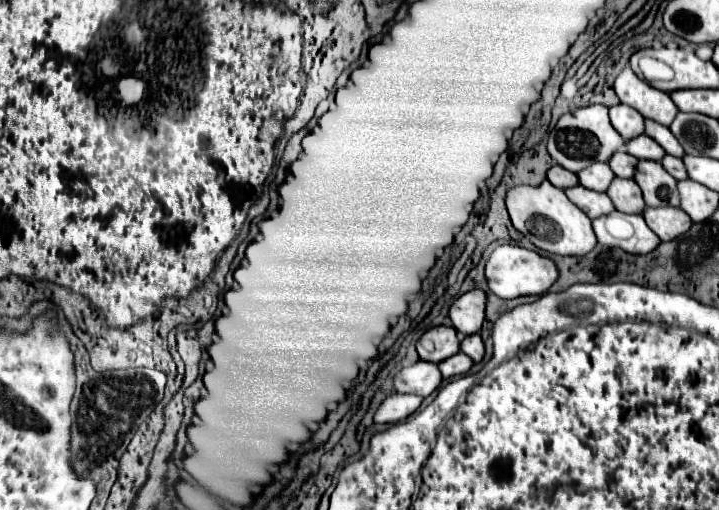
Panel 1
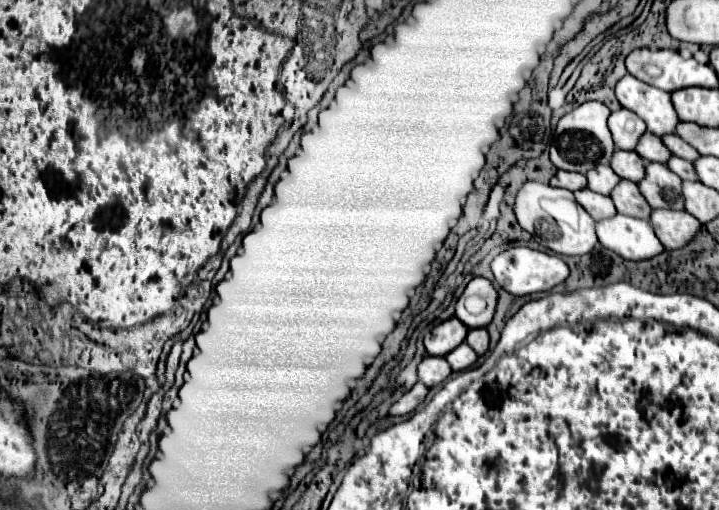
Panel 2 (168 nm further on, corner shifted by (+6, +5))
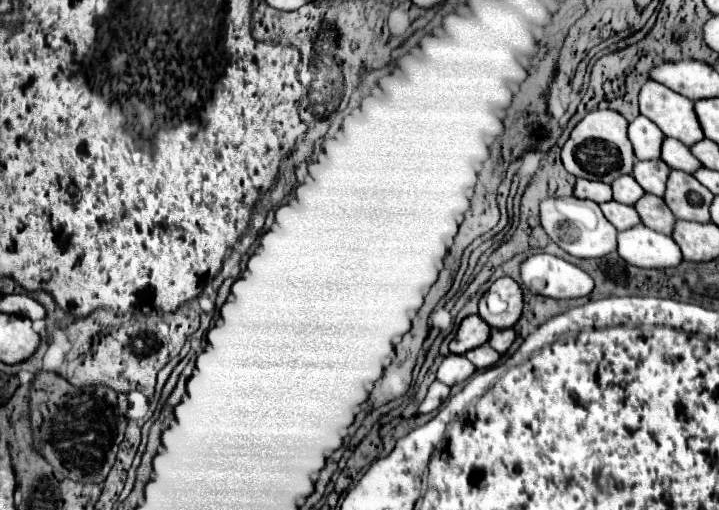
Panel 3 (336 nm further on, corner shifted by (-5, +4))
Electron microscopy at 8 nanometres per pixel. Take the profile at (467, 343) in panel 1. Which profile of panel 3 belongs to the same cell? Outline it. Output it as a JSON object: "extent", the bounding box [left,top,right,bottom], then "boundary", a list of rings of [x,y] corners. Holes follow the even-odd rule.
{"extent":[488,329,514,353],"boundary":[[[492,329],[488,345],[498,353],[506,353],[514,341],[514,329]]]}

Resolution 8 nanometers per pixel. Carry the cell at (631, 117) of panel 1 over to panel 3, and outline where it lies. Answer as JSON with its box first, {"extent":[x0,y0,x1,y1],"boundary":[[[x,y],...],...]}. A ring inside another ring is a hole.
{"extent":[628,115,664,161],"boundary":[[[638,115],[634,121],[630,121],[628,139],[640,161],[660,159],[660,145],[664,141],[664,133],[648,117]]]}

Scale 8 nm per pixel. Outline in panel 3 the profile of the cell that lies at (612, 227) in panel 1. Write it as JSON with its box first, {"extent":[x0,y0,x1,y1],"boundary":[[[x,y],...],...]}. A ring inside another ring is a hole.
{"extent":[618,225,682,267],"boundary":[[[634,225],[618,233],[618,255],[636,267],[676,267],[682,261],[680,247],[670,235],[652,231],[646,225]]]}

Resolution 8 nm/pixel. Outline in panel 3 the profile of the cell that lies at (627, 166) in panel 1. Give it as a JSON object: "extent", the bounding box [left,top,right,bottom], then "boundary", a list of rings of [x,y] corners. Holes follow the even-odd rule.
{"extent":[632,159,670,197],"boundary":[[[662,159],[636,161],[636,165],[632,169],[632,177],[642,185],[642,189],[646,193],[652,193],[658,197],[664,195],[664,185],[666,185],[668,173],[670,173],[670,167]]]}

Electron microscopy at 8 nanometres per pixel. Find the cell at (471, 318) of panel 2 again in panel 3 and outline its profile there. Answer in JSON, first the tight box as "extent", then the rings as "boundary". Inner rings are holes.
{"extent":[478,277,522,329],"boundary":[[[502,277],[492,283],[490,291],[478,303],[478,315],[494,329],[512,327],[522,313],[522,289],[520,285],[510,279]],[[500,309],[502,311],[496,311]]]}

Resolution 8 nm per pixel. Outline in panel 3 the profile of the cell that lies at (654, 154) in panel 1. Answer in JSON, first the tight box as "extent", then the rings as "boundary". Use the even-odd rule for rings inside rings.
{"extent":[660,137,700,173],"boundary":[[[666,137],[664,143],[662,143],[660,157],[672,169],[680,169],[680,171],[692,173],[692,169],[700,167],[700,163],[696,161],[696,157],[692,157],[690,149],[682,141],[678,141],[678,139],[668,139]]]}

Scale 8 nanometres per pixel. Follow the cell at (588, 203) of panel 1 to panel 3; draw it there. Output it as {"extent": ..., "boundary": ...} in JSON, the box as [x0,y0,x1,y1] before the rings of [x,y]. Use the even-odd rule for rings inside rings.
{"extent":[600,201,640,231],"boundary":[[[606,201],[600,205],[604,217],[620,231],[620,229],[628,229],[632,225],[638,225],[640,223],[640,217],[636,215],[636,209],[634,207],[628,207],[624,203],[618,203],[618,201]]]}

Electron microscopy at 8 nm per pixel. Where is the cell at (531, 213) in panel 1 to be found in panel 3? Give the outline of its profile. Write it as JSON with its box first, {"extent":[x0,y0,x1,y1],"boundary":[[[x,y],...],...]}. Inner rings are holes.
{"extent":[540,197,616,259],"boundary":[[[548,197],[540,203],[540,225],[546,235],[566,253],[580,259],[604,257],[616,249],[616,227],[602,217],[598,203],[578,197]]]}

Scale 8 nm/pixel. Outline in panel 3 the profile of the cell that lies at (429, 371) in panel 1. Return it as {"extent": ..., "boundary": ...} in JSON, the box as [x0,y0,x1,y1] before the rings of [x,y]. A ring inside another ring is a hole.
{"extent":[436,355,476,387],"boundary":[[[448,355],[444,357],[444,361],[438,367],[436,379],[448,387],[454,387],[456,383],[466,381],[472,373],[476,371],[476,367],[464,357],[464,355]]]}

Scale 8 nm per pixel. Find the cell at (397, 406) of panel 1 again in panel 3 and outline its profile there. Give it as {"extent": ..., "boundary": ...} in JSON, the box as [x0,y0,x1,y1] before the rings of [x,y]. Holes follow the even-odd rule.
{"extent":[418,381,450,413],"boundary":[[[434,381],[424,397],[424,401],[420,403],[418,407],[418,413],[432,413],[434,409],[438,409],[442,405],[442,401],[450,395],[450,387],[440,383],[440,381]]]}

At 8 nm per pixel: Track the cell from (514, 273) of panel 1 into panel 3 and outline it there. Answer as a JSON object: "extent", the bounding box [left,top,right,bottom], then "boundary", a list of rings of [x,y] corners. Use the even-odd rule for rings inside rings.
{"extent":[520,253,594,299],"boundary":[[[534,253],[524,259],[520,279],[532,293],[554,299],[584,297],[594,289],[594,281],[586,271],[548,253]]]}

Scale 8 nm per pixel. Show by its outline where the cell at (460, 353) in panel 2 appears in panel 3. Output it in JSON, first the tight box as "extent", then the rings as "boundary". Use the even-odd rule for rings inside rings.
{"extent":[464,343,500,369],"boundary":[[[488,343],[486,345],[480,345],[480,347],[472,349],[472,351],[466,351],[464,355],[466,355],[466,359],[470,363],[476,365],[476,369],[488,369],[488,367],[496,365],[498,359],[500,359],[500,355]]]}

